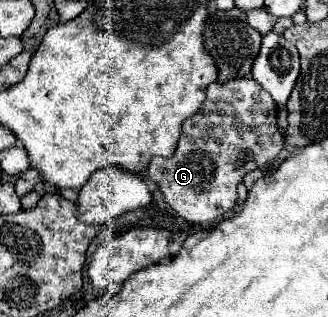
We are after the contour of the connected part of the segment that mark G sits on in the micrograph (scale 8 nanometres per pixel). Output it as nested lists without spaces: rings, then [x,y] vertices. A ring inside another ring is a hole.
[[[234,78],[222,84],[212,82],[206,88],[206,100],[200,110],[184,122],[174,156],[152,158],[146,174],[160,186],[166,202],[176,210],[178,216],[190,224],[206,224],[226,216],[228,210],[236,206],[236,186],[242,182],[244,174],[272,162],[282,148],[284,138],[277,126],[276,102],[272,102],[272,96],[260,84],[256,84],[252,78]]]

